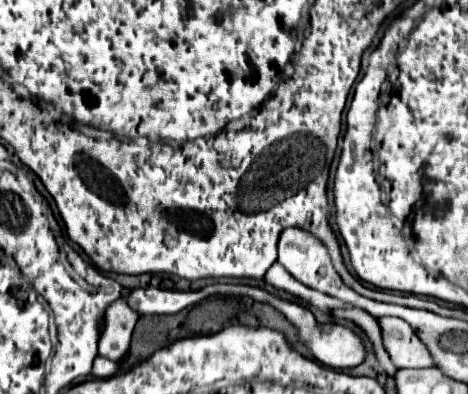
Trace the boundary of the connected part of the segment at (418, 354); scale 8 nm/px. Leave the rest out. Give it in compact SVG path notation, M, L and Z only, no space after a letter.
M380 318L380 326L384 332L384 346L398 368L434 366L434 358L428 348L402 318Z

